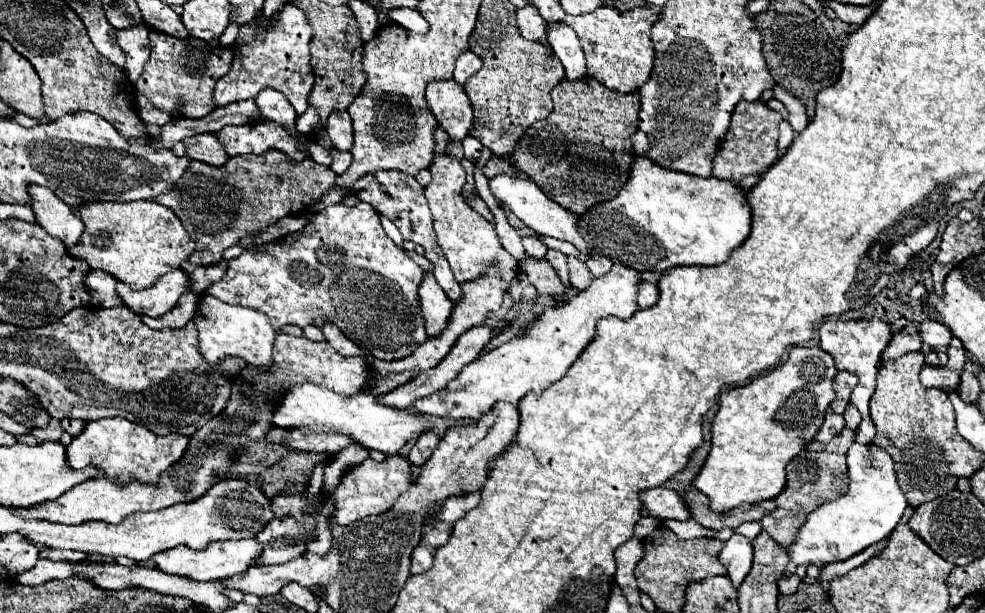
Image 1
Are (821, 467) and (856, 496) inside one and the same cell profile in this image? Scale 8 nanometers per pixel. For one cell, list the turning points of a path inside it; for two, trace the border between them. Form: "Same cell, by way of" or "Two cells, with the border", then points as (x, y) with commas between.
Two cells, with the border (791, 546), (798, 539), (799, 531), (803, 528), (807, 517), (819, 505), (847, 493), (849, 476), (846, 466), (846, 454), (849, 447), (856, 442)

